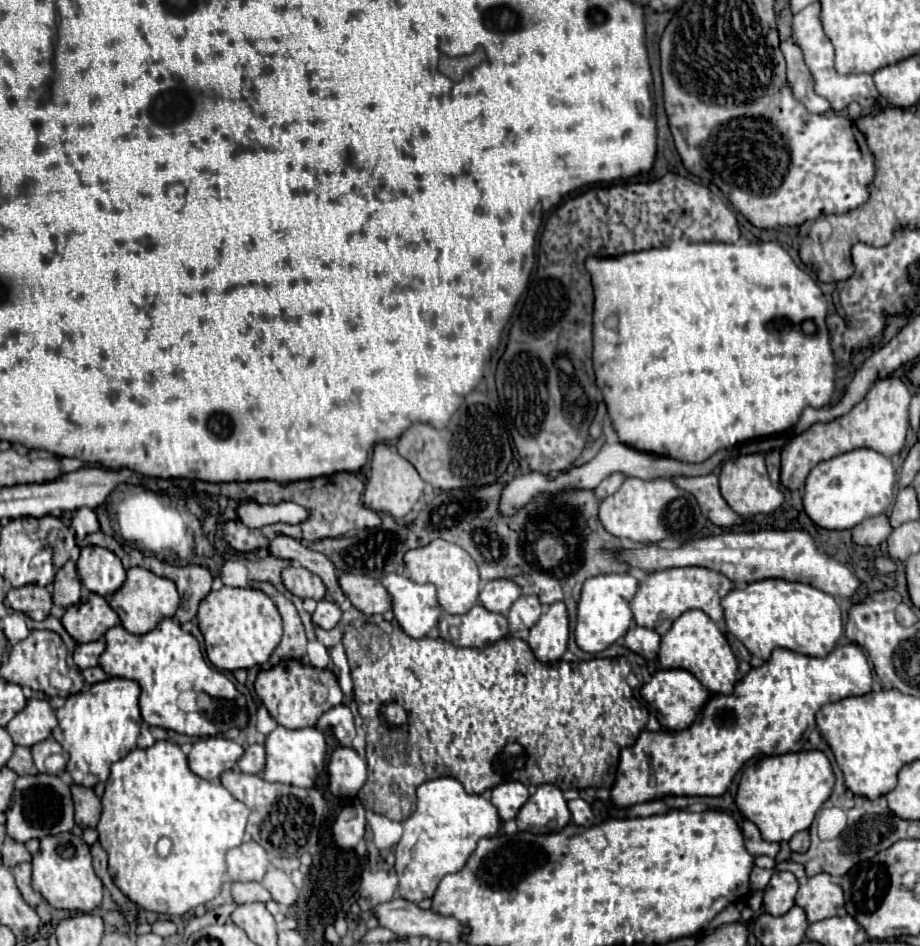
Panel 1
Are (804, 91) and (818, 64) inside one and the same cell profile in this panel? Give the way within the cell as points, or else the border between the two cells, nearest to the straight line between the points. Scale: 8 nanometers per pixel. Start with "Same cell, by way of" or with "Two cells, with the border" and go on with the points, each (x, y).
Two cells, with the border (793, 38), (796, 41), (796, 45), (799, 45), (803, 51), (804, 61), (807, 63), (812, 77), (815, 79), (815, 92), (831, 103), (832, 110)

